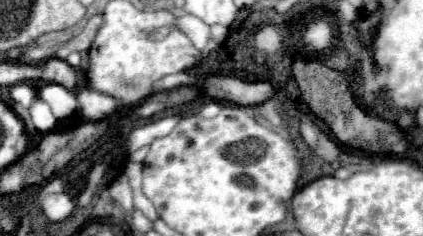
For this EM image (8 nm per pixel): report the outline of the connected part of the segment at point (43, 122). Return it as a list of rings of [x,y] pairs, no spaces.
[[[35,98],[31,102],[29,114],[31,114],[31,120],[33,120],[35,128],[41,130],[41,132],[51,132],[57,126],[57,118],[53,116],[51,108],[41,98]]]

